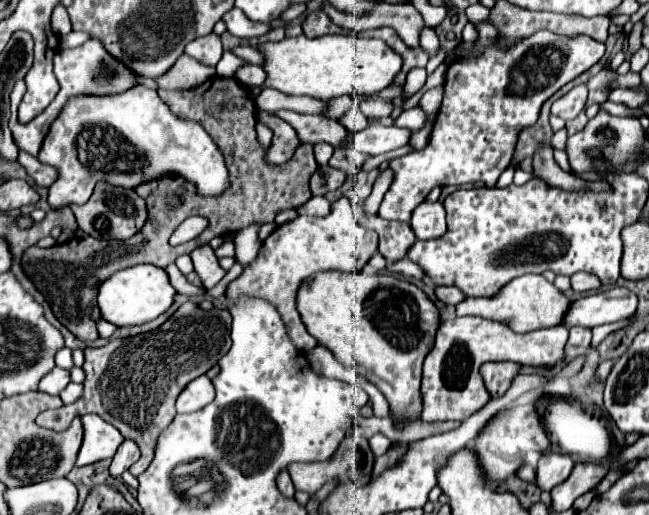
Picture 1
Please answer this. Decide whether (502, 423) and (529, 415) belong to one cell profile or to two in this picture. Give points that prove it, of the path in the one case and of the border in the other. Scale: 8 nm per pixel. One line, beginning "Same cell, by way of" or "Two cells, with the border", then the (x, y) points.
Same cell, by way of (530, 417)

